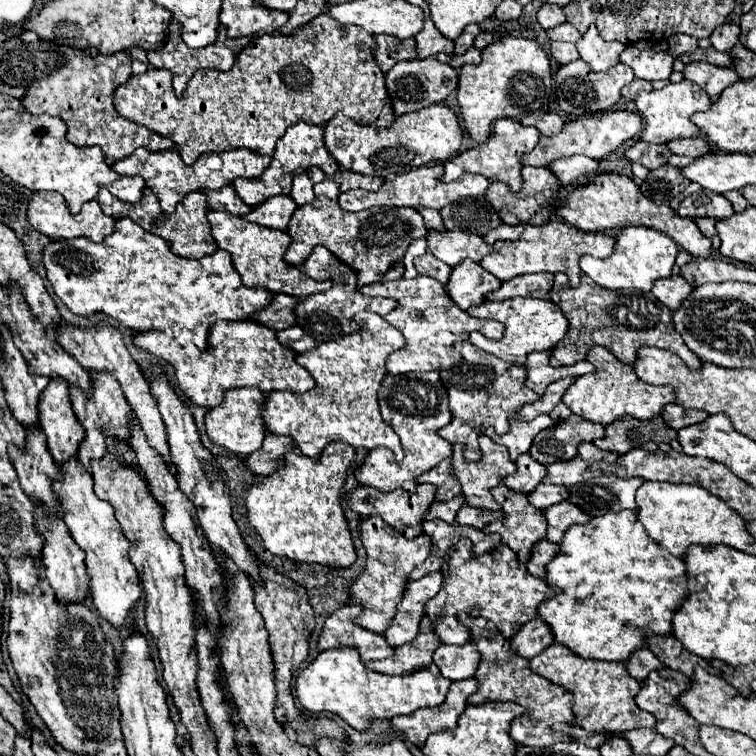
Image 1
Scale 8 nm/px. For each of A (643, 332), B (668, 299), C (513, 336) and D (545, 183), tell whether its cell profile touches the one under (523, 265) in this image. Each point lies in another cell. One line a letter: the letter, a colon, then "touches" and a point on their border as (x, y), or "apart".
A: touches (568, 278)
B: apart
C: apart
D: touches (538, 225)

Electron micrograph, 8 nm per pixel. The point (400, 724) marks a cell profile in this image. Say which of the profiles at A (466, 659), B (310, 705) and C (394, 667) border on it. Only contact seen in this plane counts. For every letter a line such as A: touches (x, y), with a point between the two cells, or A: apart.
A: touches (462, 680)
B: touches (426, 706)
C: apart

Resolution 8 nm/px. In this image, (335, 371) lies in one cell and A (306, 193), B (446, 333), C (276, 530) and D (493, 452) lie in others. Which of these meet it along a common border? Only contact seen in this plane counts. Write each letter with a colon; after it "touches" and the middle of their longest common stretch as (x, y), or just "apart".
A: apart
B: touches (401, 334)
C: touches (323, 449)
D: apart

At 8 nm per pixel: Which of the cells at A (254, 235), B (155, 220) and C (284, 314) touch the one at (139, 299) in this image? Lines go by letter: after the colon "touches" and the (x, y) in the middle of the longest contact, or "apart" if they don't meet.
A: touches (239, 273)
B: touches (165, 240)
C: touches (261, 308)

